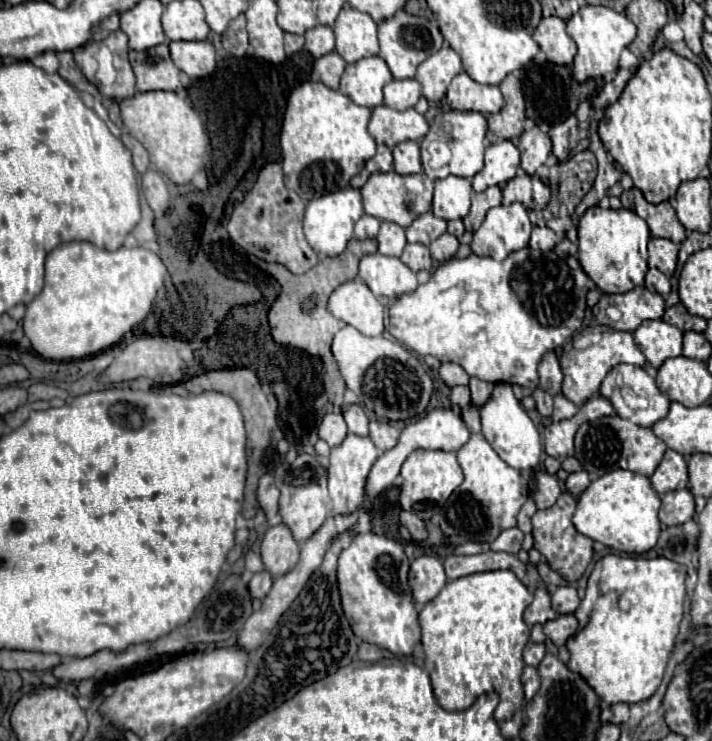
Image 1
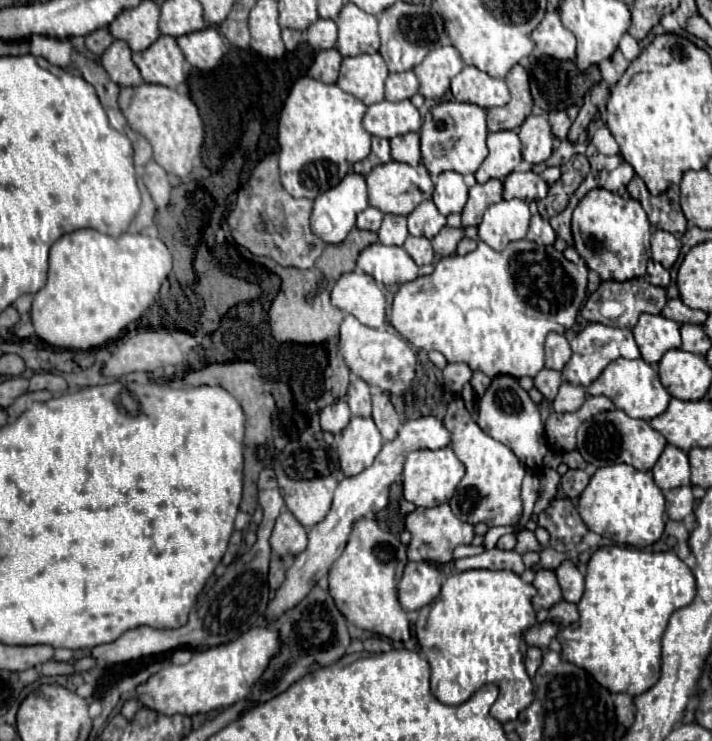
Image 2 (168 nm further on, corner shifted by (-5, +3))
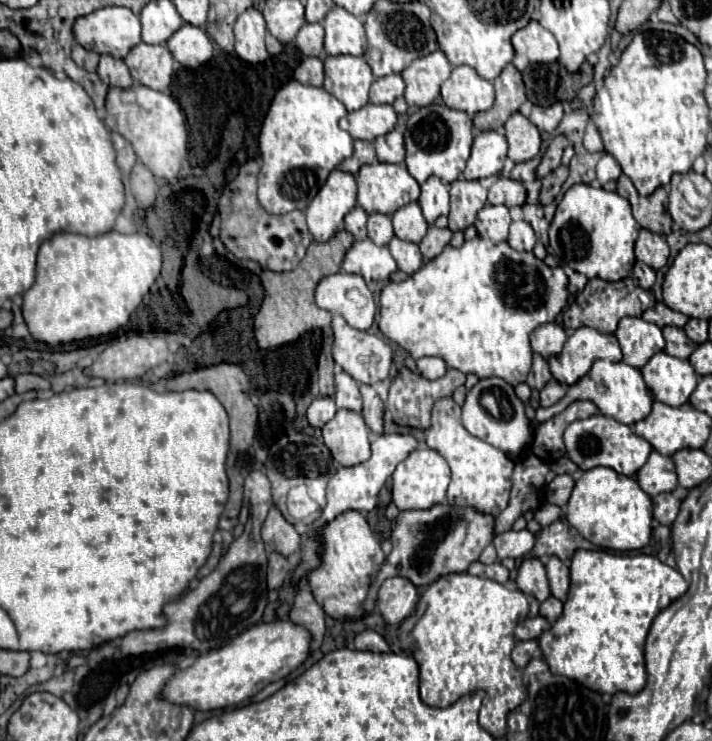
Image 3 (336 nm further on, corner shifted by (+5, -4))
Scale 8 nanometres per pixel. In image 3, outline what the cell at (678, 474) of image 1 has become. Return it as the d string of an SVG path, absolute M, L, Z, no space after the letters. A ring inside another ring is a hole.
M653 451L647 463L637 471L637 481L641 489L651 497L665 493L665 491L675 491L677 473L675 473L673 459Z

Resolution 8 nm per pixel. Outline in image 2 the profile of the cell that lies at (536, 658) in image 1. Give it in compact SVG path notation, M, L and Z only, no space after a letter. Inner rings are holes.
M545 620L545 622L541 622L541 624L531 626L531 628L525 632L525 642L527 642L529 646L539 646L539 648L547 650L547 646L549 646L551 638L557 634L557 630L559 630L559 626L555 626L555 622Z

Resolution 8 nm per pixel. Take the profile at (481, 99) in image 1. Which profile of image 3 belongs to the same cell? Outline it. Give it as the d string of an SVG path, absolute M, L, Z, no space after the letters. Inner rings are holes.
M455 67L451 77L441 85L441 97L447 107L459 109L473 117L479 111L487 111L495 101L495 91L489 81L477 75L473 67Z

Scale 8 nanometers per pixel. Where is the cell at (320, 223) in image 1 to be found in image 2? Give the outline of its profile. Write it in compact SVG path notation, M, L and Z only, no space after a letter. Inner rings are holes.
M349 172L347 178L343 178L343 182L339 182L339 186L333 186L331 190L327 190L315 198L315 206L313 206L313 214L311 214L311 230L323 242L339 244L345 240L349 230L355 226L357 214L361 210L365 210L367 206L369 206L369 202L367 202L365 178L361 174Z

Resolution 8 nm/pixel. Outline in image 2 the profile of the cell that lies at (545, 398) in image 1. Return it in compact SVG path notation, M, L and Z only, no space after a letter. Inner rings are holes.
M543 368L537 376L535 376L535 388L545 396L545 400L553 402L559 386L561 386L563 378L561 378L561 372L557 370L551 370L551 368Z

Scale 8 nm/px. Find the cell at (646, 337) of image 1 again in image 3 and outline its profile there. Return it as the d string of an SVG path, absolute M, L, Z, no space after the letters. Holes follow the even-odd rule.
M623 317L615 337L619 339L623 361L637 369L641 369L655 353L665 349L665 337L661 329L641 317Z

